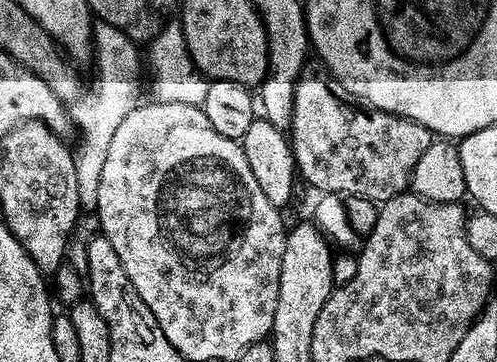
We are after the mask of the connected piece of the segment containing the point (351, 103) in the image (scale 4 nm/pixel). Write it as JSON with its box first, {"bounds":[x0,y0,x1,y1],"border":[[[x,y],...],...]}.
{"bounds":[288,73,432,204],"border":[[[325,73],[308,74],[299,77],[294,86],[294,110],[290,113],[288,127],[288,141],[294,152],[294,165],[301,181],[303,178],[322,194],[355,194],[358,198],[367,198],[373,204],[384,203],[403,193],[409,187],[410,176],[420,156],[428,152],[432,141],[430,130],[424,128],[424,124],[401,118],[399,114],[367,108],[337,80],[331,80]]]}

